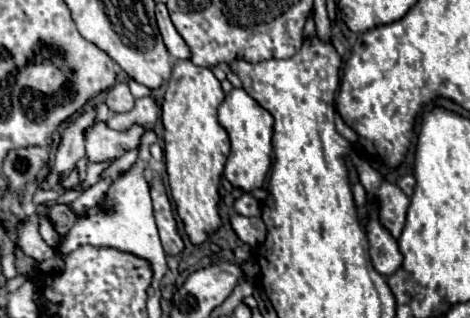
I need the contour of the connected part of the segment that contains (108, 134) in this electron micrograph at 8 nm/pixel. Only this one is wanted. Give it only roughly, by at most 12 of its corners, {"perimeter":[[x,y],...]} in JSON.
{"perimeter":[[96,123],[86,135],[86,161],[106,163],[140,145],[146,125],[126,131]]}

